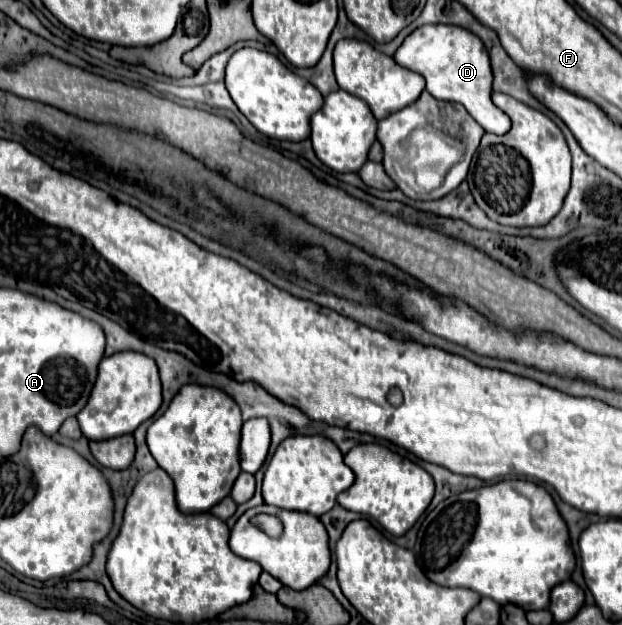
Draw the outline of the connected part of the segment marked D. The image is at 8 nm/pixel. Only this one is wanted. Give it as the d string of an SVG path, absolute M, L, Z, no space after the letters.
M421 25L405 37L403 45L395 53L395 61L423 75L427 81L427 91L435 99L461 103L487 133L505 135L509 131L511 123L507 115L491 101L493 73L489 51L471 31L457 25Z

